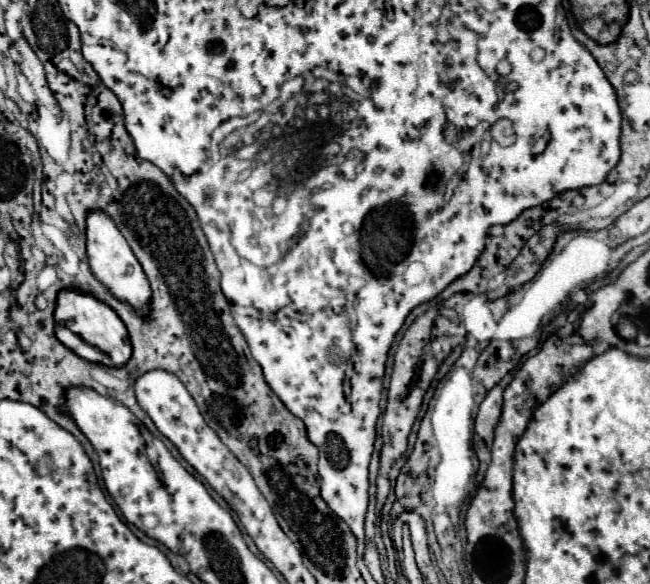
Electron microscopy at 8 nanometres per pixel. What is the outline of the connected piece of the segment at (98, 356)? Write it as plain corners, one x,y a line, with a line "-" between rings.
61,290
57,296
55,308
55,336
65,344
71,352
81,356
87,362
121,368
127,364
133,348
127,342
127,328
121,324
121,318
105,304
101,304
91,294
83,294
77,290

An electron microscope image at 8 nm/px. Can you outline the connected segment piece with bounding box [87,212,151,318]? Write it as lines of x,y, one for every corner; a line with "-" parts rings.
91,212
87,216
87,256
89,256
89,266
91,266
93,276
105,288
109,288
109,292
117,300
129,304
137,312
137,316
147,318
149,316
149,302
151,302
149,280
145,276
139,260
133,256
127,240
121,236
115,222
105,212

